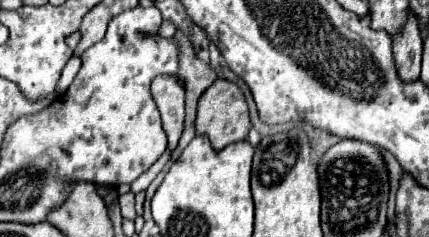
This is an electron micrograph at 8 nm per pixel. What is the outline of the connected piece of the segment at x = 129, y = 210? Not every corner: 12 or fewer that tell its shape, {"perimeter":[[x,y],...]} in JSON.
{"perimeter":[[131,191],[119,196],[124,219],[134,221],[135,194]]}

